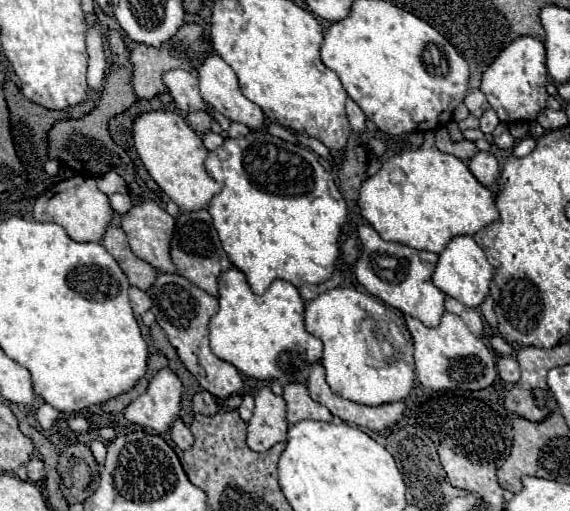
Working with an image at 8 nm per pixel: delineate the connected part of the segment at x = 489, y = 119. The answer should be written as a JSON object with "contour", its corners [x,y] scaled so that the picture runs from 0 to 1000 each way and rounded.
{"contour":[[[854,211],[847,219],[847,227],[844,227],[844,258],[847,262],[861,262],[872,250],[872,243],[875,243],[875,231],[872,231],[868,215],[865,211]]]}

